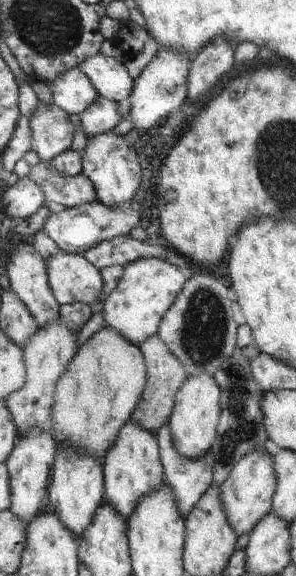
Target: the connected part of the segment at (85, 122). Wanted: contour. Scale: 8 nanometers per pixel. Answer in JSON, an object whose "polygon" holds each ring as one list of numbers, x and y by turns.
{"polygon":[[100,96,88,111,82,112,80,115,80,127,85,136,94,138,98,134,106,134,114,130,120,121,120,106,108,98]]}

